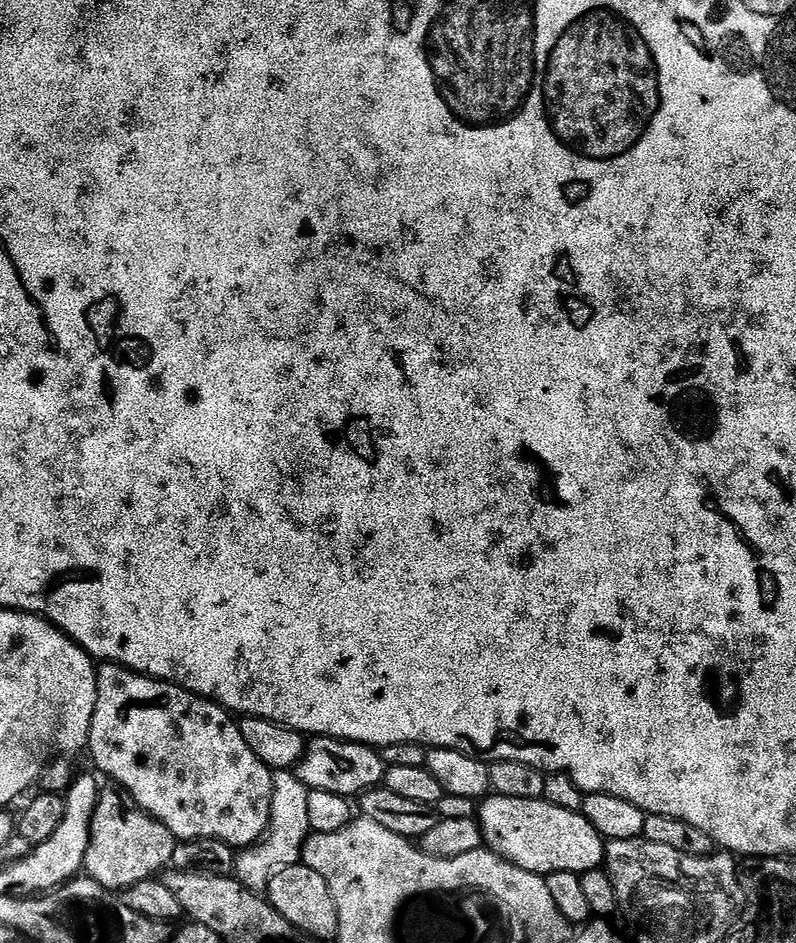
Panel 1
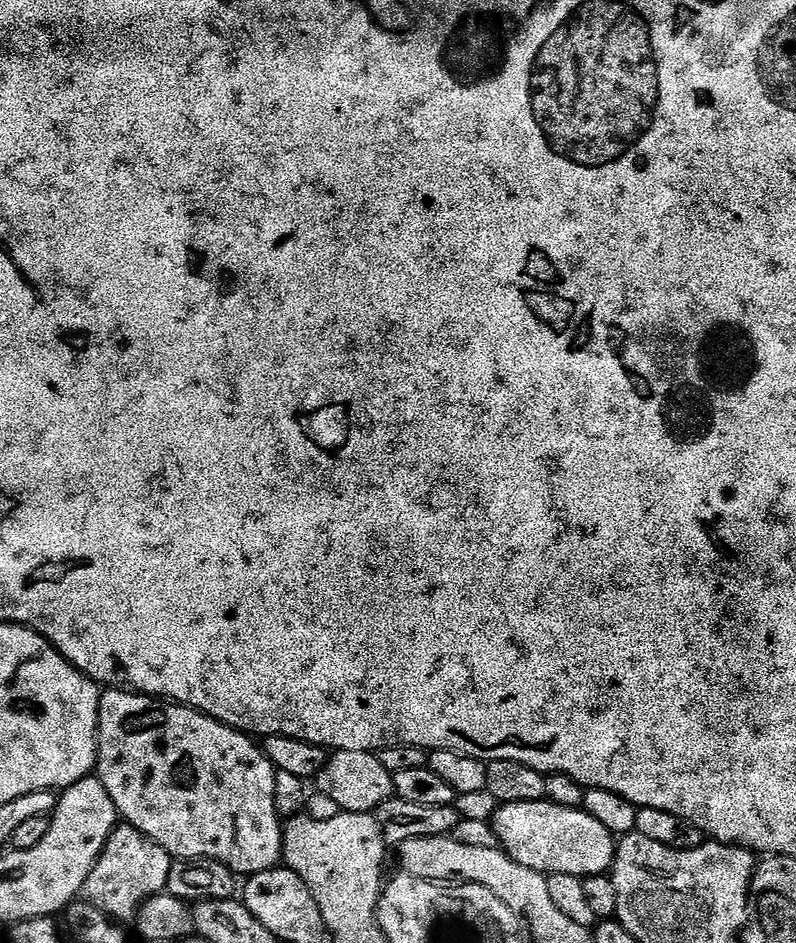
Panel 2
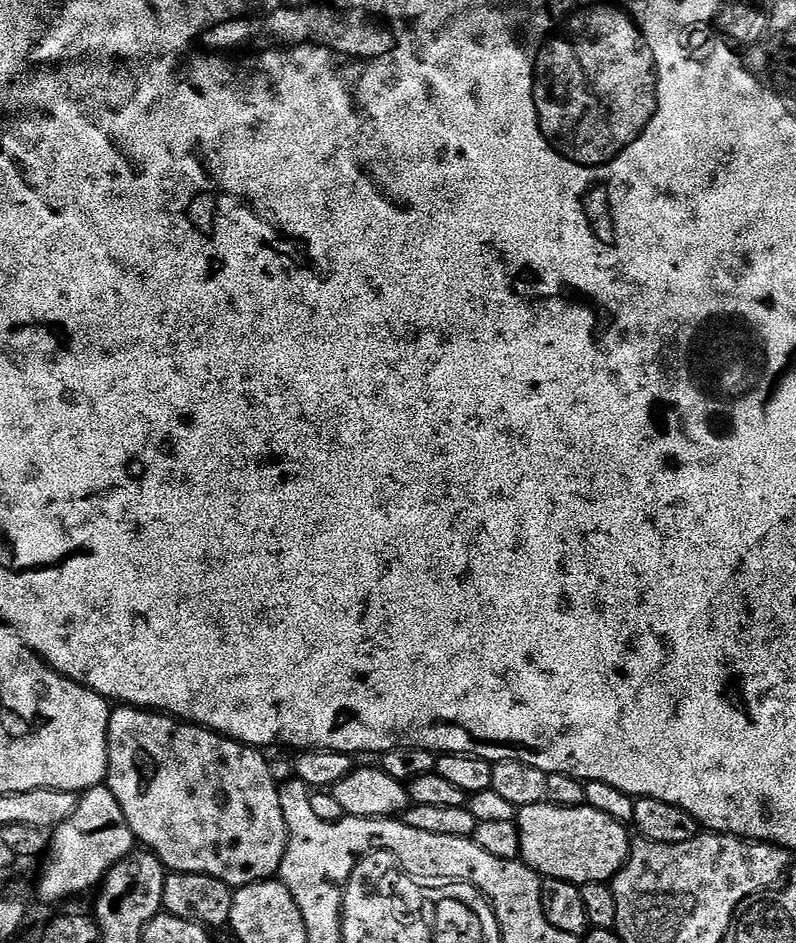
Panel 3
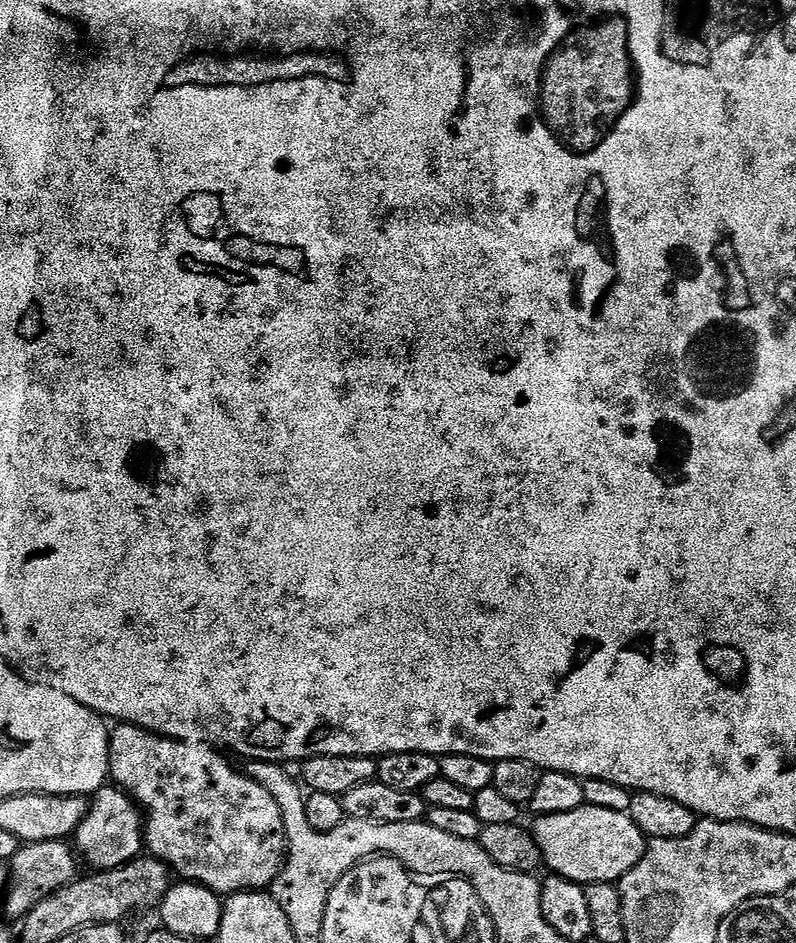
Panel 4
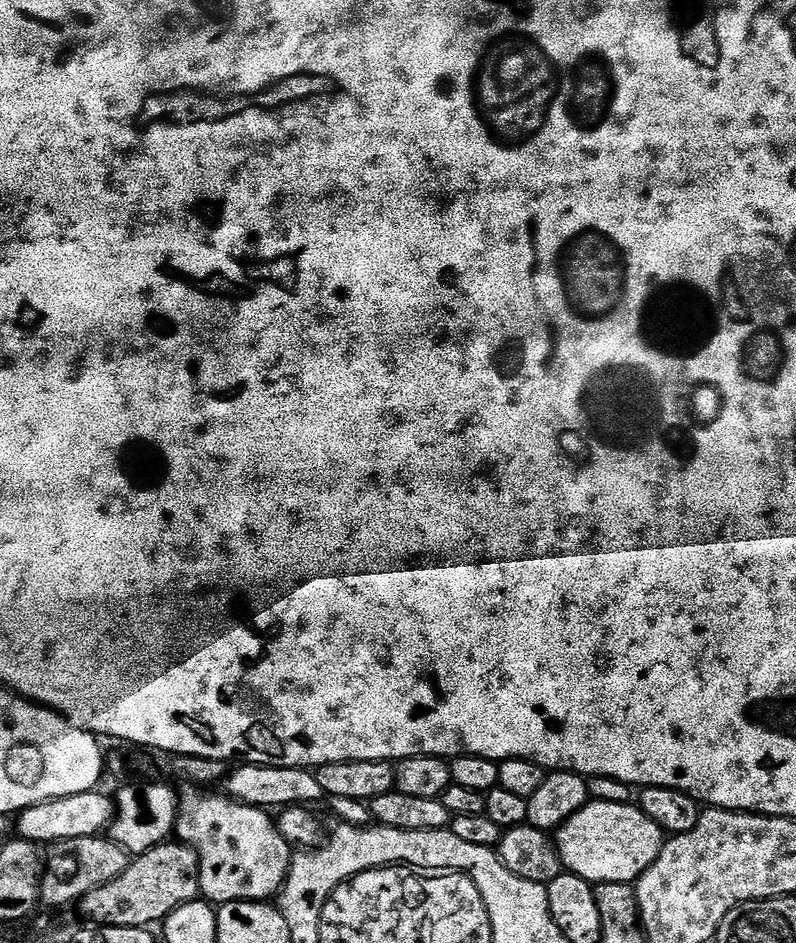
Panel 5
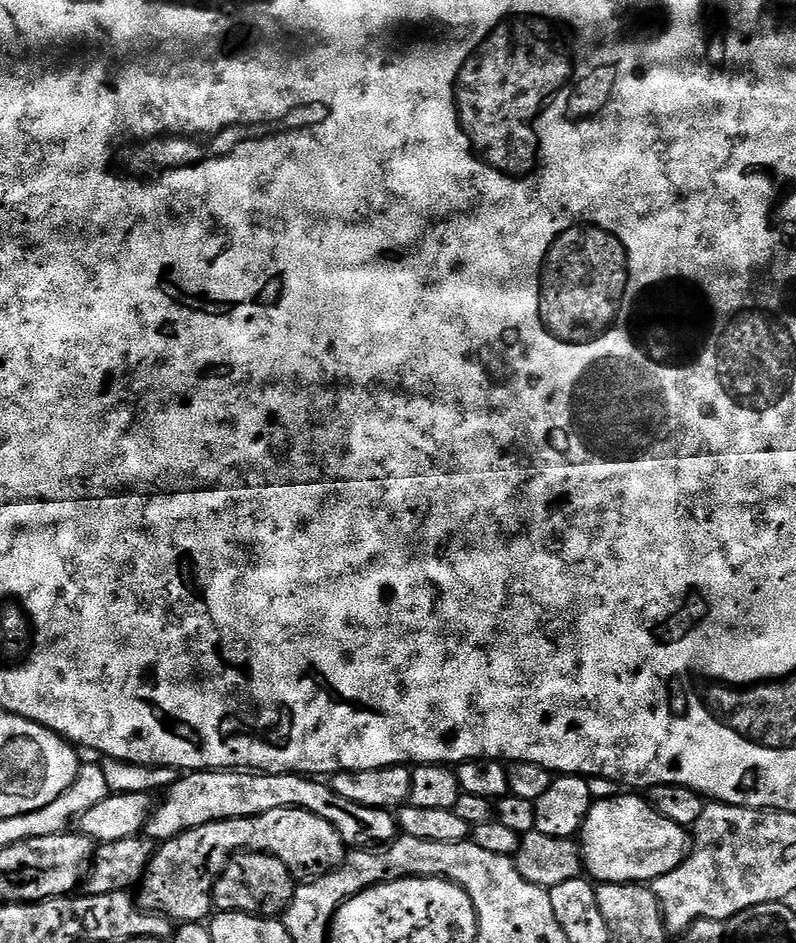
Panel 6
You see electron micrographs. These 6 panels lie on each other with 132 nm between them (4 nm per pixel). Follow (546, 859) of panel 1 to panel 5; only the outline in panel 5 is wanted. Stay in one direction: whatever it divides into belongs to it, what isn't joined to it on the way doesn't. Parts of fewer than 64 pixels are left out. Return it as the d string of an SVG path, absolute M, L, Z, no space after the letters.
M589 799L588 804L574 814L561 828L554 833L556 848L560 851L561 865L571 875L580 876L595 886L606 882L622 882L632 884L640 879L640 875L647 870L658 858L666 839L666 833L646 815L635 803L615 804Z

